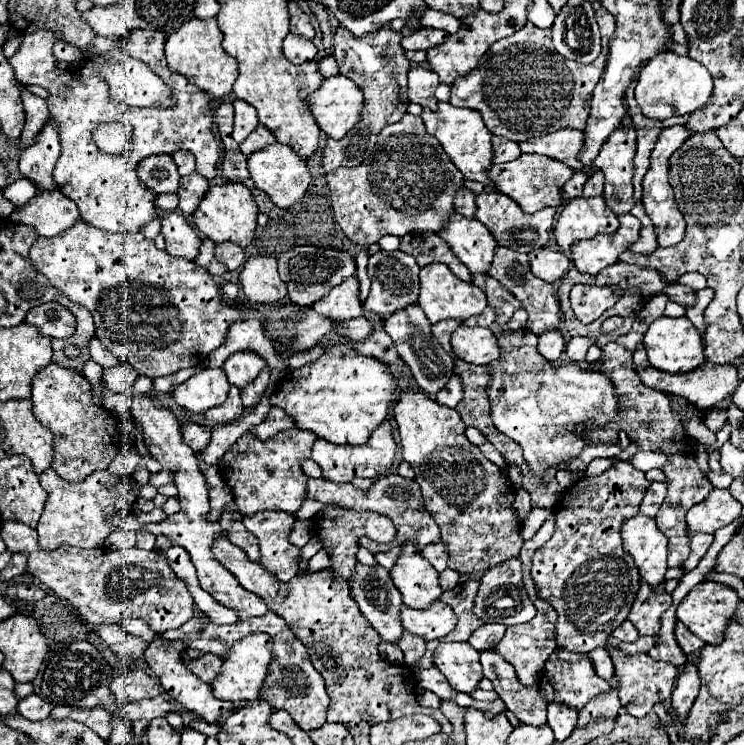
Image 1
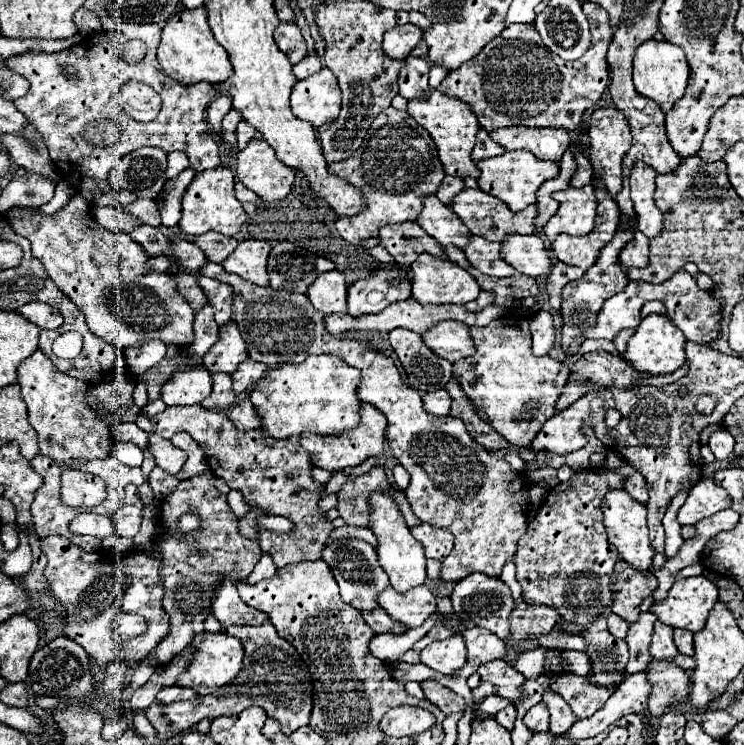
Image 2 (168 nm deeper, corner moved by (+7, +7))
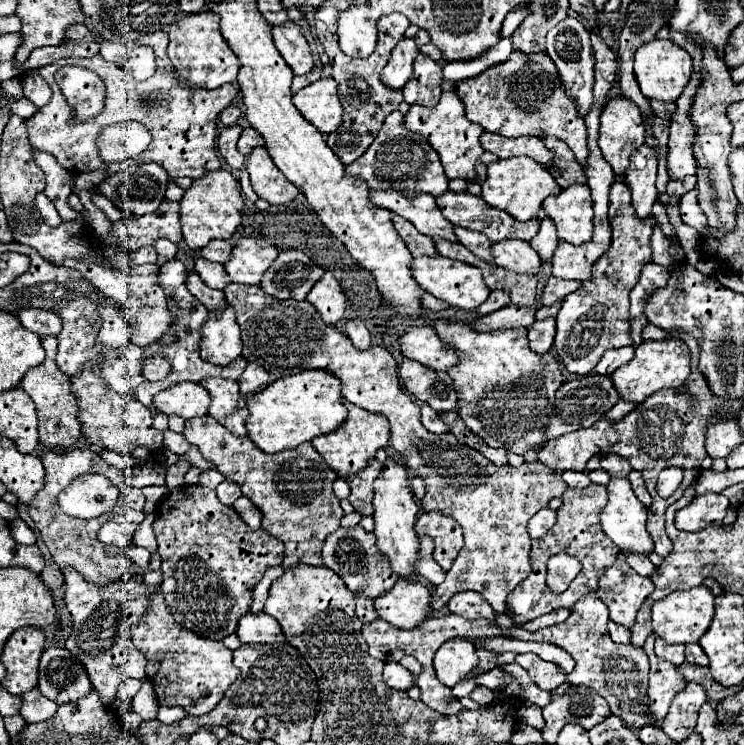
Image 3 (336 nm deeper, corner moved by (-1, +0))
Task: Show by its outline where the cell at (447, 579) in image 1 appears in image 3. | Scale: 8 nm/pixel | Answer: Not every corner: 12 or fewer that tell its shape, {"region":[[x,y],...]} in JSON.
{"region":[[420,536],[418,568],[430,584],[438,586],[446,572],[434,562],[434,543]]}

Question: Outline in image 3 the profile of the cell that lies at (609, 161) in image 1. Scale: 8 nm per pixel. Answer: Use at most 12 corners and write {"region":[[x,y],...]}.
{"region":[[612,98],[600,116],[600,150],[622,176],[644,144],[636,104]]}

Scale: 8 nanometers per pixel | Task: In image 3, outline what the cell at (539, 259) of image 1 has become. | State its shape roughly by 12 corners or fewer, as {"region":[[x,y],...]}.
{"region":[[524,240],[492,244],[494,262],[518,274],[538,274],[542,260]]}

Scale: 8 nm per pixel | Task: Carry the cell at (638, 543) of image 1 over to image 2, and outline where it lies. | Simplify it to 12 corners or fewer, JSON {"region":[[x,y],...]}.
{"region":[[624,489],[602,499],[608,541],[646,571],[654,549],[646,507]]}

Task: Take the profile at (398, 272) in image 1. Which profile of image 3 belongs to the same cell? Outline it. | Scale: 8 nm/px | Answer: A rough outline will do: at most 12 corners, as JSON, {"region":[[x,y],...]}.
{"region":[[360,318],[348,320],[344,332],[360,350],[370,348],[370,332]]}

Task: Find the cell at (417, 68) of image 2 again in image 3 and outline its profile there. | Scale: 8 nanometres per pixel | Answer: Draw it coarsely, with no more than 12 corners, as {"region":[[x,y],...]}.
{"region":[[418,54],[414,74],[402,88],[408,104],[440,100],[442,68]]}

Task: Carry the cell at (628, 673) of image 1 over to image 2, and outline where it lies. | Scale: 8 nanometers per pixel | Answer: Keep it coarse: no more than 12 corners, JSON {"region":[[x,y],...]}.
{"region":[[652,661],[648,713],[662,717],[688,701],[690,677],[670,661]]}

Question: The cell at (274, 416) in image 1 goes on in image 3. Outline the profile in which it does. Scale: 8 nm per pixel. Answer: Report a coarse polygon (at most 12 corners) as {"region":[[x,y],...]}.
{"region":[[248,408],[220,420],[232,434],[248,436]]}

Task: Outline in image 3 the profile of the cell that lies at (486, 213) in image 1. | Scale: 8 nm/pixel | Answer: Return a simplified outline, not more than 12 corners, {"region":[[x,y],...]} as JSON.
{"region":[[468,192],[436,202],[454,226],[478,230],[492,244],[532,240],[538,216],[518,222]]}

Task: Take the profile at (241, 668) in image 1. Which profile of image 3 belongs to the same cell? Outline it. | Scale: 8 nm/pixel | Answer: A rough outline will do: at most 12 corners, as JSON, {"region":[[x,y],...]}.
{"region":[[162,592],[128,631],[160,706],[208,714],[232,650],[178,626]]}

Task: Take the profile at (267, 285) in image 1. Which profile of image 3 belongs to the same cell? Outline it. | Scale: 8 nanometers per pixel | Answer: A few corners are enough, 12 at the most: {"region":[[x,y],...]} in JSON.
{"region":[[240,238],[224,264],[232,282],[256,286],[278,250]]}

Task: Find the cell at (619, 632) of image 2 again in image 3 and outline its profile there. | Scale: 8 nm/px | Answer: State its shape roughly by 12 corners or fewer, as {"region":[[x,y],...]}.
{"region":[[616,622],[608,624],[610,638],[630,644],[630,630]]}

